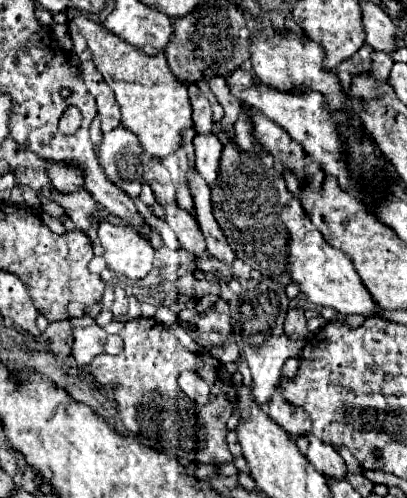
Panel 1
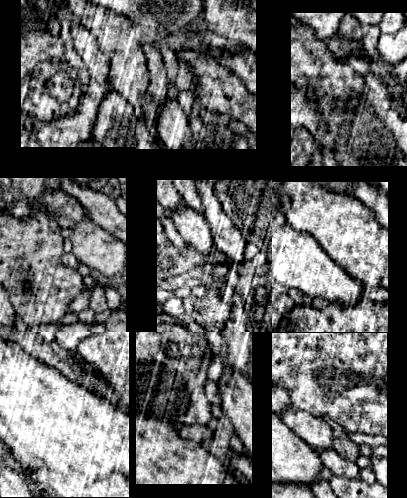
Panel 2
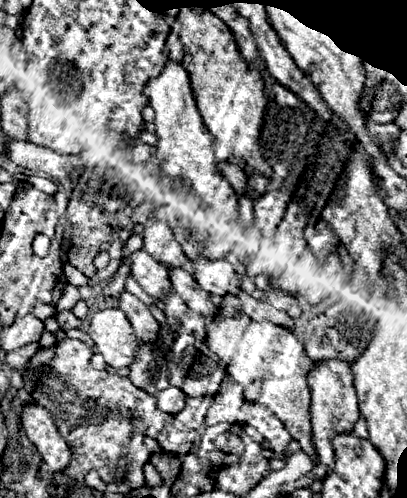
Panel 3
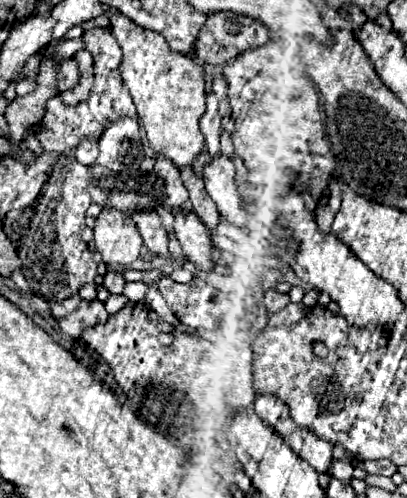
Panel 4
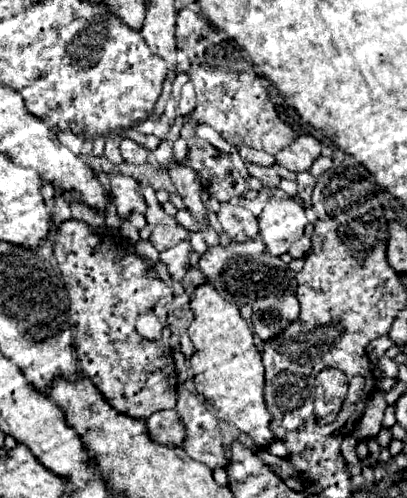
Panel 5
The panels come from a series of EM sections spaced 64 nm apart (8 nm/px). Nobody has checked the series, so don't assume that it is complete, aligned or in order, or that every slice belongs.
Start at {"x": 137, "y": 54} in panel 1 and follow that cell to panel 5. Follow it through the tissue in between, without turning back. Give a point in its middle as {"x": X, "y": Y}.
{"x": 227, "y": 367}

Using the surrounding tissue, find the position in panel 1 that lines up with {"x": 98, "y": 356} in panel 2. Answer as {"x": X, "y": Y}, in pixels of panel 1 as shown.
{"x": 112, "y": 376}

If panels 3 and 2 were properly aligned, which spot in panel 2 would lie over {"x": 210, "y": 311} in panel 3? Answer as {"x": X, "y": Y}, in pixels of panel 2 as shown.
{"x": 145, "y": 140}

